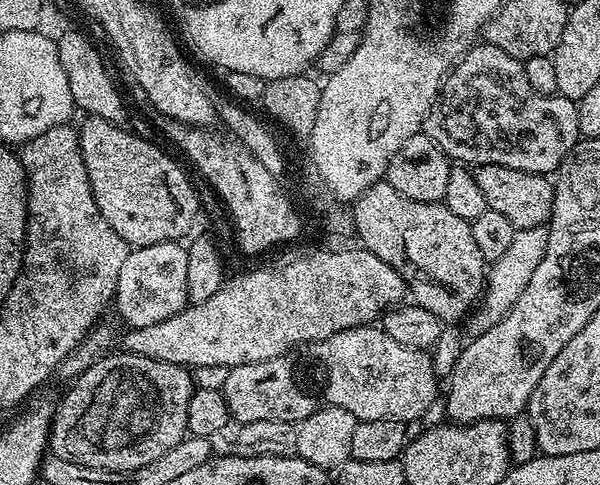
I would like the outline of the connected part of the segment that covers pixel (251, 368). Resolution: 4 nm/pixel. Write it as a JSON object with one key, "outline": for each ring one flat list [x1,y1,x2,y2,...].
{"outline":[[288,355,270,357,257,363,243,363,228,368,224,400,228,414,237,424,250,421,286,421,298,425,310,417,318,406,318,400,310,392,304,391,302,384,296,380,296,371,292,368]]}

